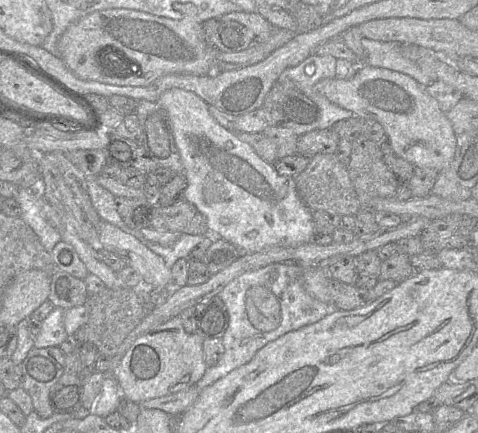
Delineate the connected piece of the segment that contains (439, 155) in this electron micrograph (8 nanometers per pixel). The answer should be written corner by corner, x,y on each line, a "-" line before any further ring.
361,62
352,78
323,79
315,85
315,90
330,102
352,111
354,116
379,122
395,154
415,168
431,168
440,172
454,158
457,135
446,113
427,93
426,87
406,74

